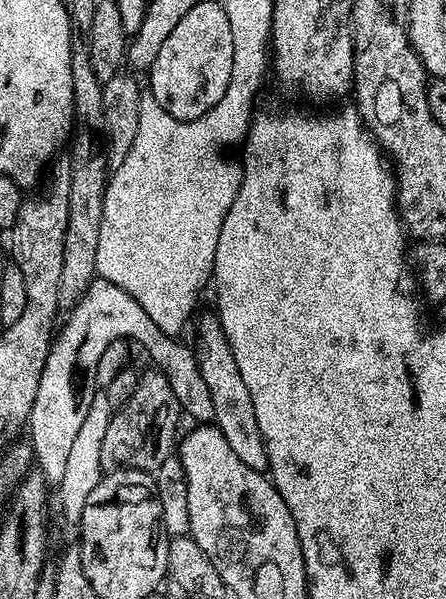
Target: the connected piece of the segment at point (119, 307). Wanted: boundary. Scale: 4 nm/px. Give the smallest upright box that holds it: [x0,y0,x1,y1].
[27,278,215,486]

